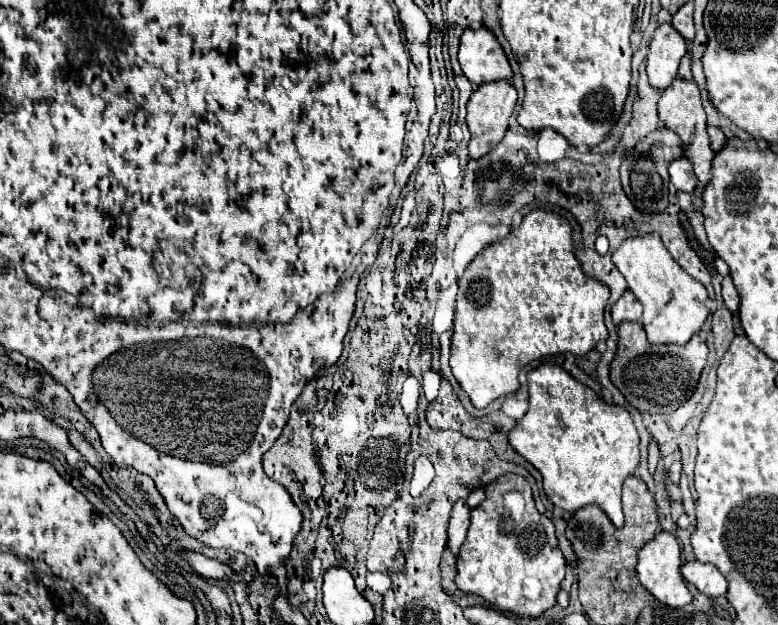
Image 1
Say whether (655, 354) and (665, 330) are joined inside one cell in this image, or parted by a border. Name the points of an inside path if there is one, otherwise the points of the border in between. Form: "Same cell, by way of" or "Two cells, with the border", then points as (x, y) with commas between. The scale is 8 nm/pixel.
Two cells, with the border (641, 322), (648, 341), (653, 344), (682, 346), (688, 343), (694, 335), (702, 335)

